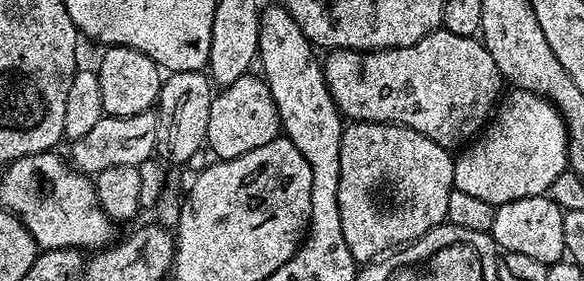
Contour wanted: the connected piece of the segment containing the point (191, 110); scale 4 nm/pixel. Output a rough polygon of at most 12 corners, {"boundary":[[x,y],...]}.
{"boundary":[[170,71],[157,114],[156,155],[170,165],[205,144],[214,85]]}

